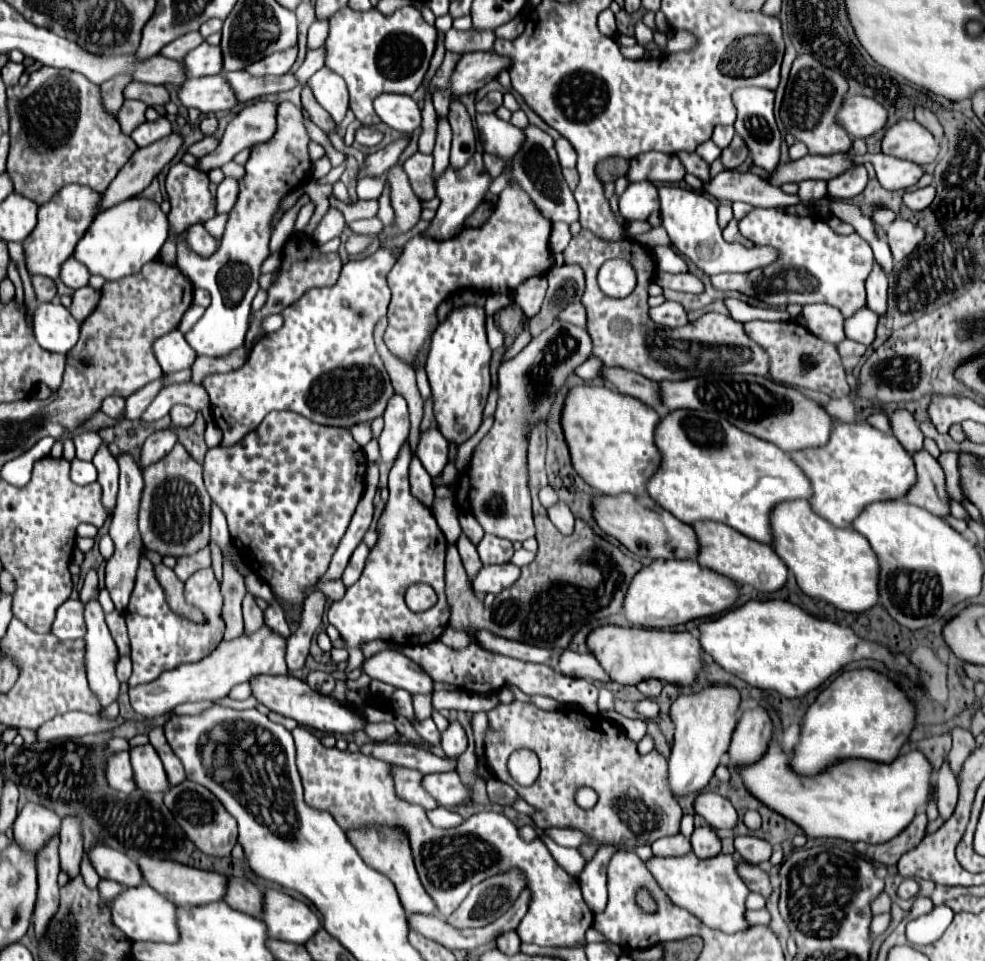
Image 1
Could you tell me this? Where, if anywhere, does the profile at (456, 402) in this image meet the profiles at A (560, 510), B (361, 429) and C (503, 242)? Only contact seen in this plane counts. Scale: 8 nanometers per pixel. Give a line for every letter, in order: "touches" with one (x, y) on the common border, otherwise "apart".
A: apart
B: apart
C: touches (433, 331)

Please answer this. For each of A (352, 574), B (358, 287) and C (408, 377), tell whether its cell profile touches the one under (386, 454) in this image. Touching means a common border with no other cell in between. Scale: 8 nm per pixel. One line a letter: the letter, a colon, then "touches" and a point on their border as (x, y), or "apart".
A: apart
B: touches (386, 404)
C: touches (408, 413)

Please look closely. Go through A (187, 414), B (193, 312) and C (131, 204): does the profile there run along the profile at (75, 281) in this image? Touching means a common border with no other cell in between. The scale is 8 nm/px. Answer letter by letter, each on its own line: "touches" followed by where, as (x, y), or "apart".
A: apart
B: apart
C: touches (83, 263)

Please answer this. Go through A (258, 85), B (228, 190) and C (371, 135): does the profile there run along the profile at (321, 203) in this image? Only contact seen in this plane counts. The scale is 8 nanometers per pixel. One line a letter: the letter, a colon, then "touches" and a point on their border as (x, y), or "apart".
A: apart
B: apart
C: apart

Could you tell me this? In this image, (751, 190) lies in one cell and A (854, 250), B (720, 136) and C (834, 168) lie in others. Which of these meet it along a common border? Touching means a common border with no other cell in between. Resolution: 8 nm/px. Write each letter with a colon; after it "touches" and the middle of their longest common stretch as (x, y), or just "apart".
A: touches (765, 207)
B: apart
C: touches (771, 184)

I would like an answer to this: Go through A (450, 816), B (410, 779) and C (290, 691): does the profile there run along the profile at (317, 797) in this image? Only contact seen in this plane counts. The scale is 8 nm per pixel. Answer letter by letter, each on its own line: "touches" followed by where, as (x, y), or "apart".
A: touches (441, 827)
B: touches (400, 797)
C: touches (308, 727)

